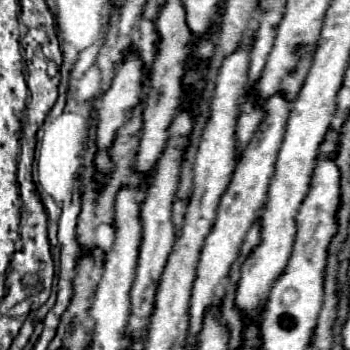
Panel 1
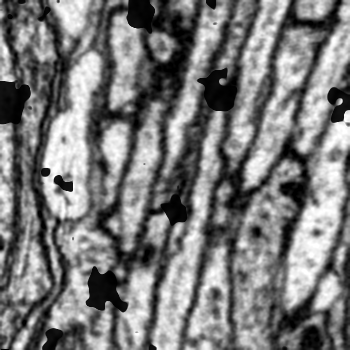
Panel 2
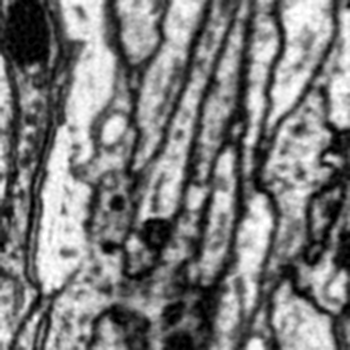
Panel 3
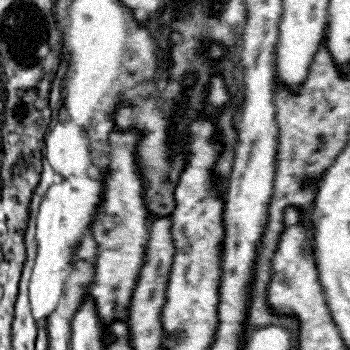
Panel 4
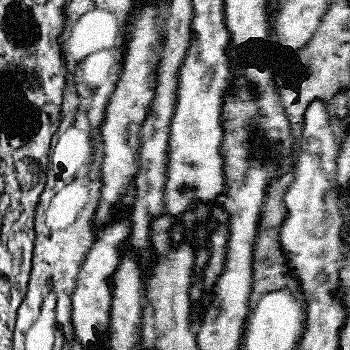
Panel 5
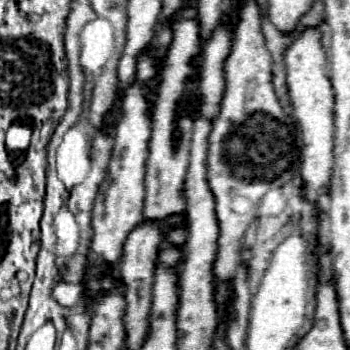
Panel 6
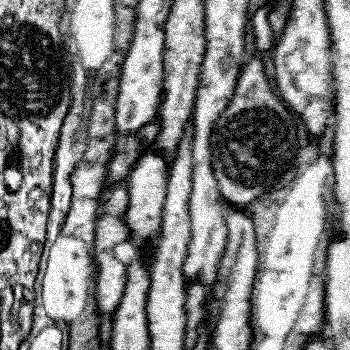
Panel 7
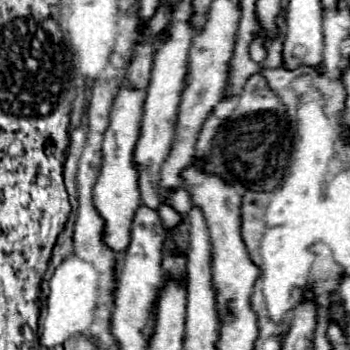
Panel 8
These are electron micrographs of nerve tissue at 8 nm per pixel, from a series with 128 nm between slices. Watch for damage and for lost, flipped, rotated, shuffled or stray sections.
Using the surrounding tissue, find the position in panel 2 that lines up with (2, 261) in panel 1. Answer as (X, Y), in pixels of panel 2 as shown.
(6, 260)

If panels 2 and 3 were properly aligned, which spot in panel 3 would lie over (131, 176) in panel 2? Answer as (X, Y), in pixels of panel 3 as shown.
(131, 171)

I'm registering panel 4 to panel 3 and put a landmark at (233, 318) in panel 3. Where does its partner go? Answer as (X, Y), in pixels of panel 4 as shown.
(236, 324)

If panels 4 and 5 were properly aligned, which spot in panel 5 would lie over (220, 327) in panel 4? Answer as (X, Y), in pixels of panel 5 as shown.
(217, 322)

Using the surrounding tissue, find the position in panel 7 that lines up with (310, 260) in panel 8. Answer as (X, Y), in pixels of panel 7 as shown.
(310, 258)

